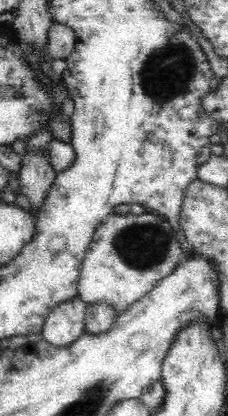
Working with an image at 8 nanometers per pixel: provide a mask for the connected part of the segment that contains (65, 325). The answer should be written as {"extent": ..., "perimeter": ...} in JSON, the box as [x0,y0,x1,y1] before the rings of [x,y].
{"extent":[42,296,87,348],"perimeter":[[[76,296],[55,307],[42,327],[43,339],[53,348],[75,343],[85,331],[87,304]]]}

